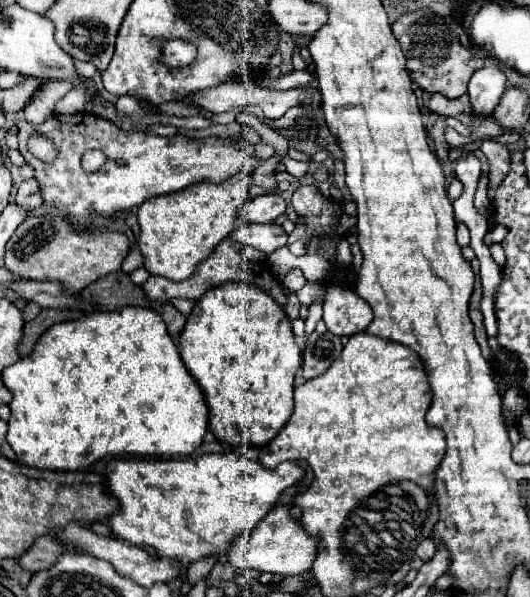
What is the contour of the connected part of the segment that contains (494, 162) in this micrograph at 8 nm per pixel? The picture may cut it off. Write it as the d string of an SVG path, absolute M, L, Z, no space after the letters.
M483 141L479 149L483 151L483 155L489 161L489 169L491 169L489 185L497 187L497 183L501 181L501 177L505 177L505 173L509 171L509 155L511 153L503 145L499 145L495 141Z

